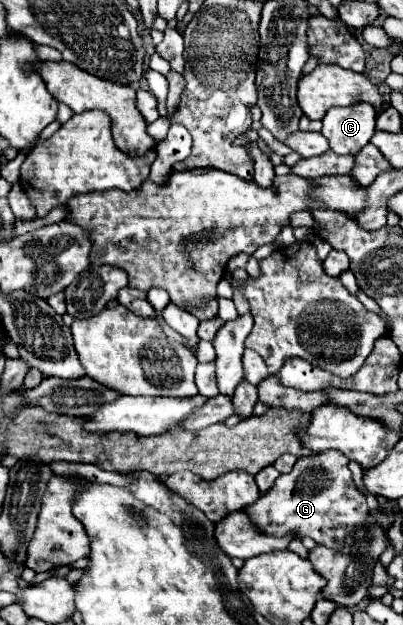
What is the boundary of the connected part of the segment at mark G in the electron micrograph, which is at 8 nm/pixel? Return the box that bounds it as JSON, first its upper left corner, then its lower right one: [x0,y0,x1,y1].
[243,451,369,551]

